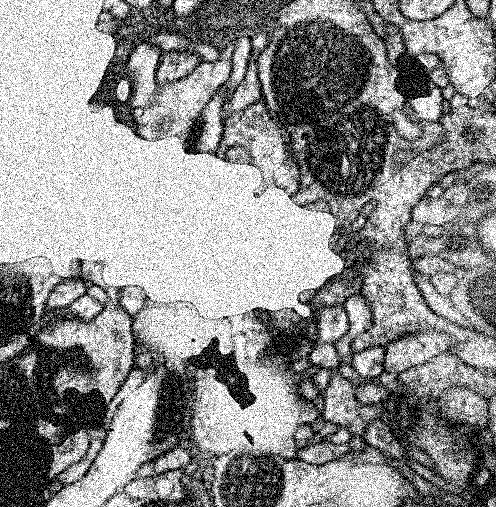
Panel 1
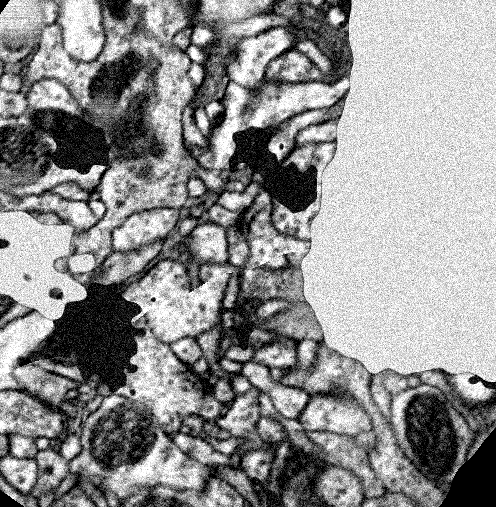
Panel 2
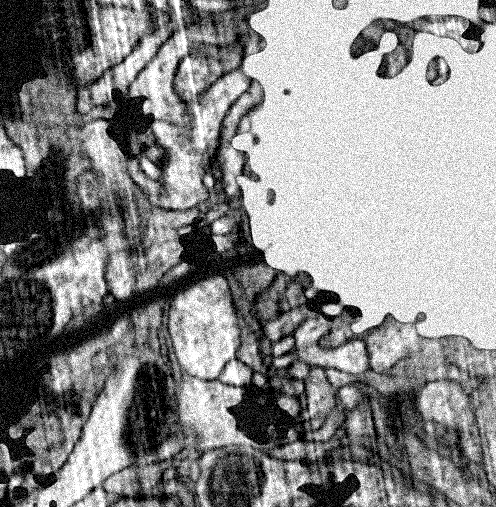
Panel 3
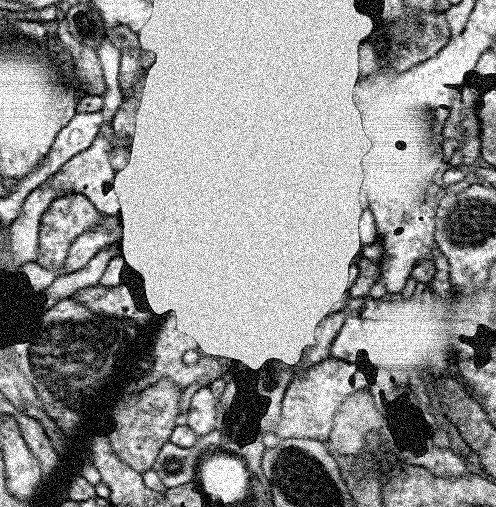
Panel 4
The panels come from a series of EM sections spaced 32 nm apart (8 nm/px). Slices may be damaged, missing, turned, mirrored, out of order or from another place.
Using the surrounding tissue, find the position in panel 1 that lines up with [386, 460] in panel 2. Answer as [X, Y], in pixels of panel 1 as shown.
[482, 353]

